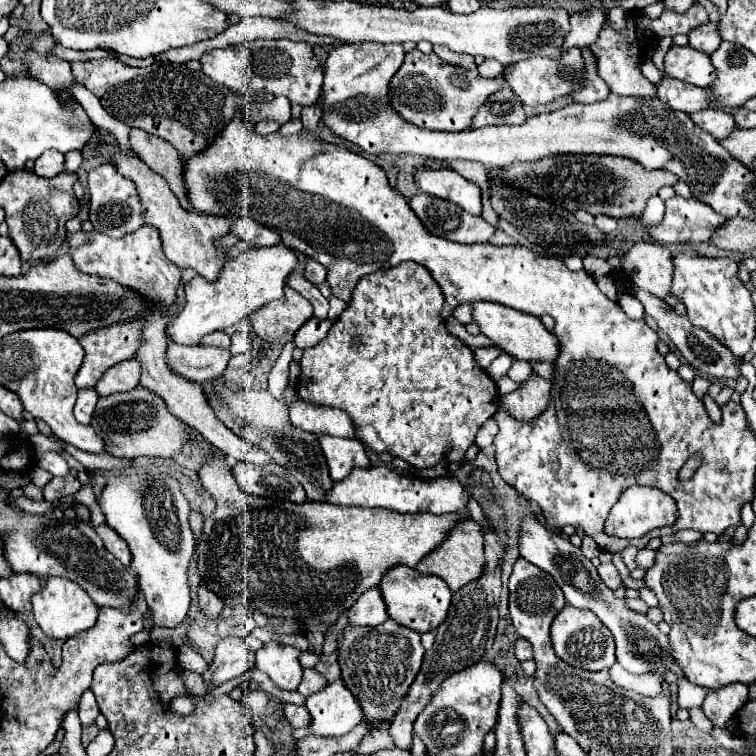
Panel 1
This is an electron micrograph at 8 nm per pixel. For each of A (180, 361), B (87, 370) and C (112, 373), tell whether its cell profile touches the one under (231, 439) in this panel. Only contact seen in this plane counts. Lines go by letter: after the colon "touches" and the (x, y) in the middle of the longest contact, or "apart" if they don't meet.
A: touches (173, 370)
B: touches (141, 335)
C: touches (141, 368)

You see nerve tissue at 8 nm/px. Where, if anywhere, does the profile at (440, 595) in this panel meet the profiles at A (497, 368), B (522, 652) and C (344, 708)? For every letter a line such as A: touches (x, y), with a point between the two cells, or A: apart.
A: apart
B: apart
C: apart

